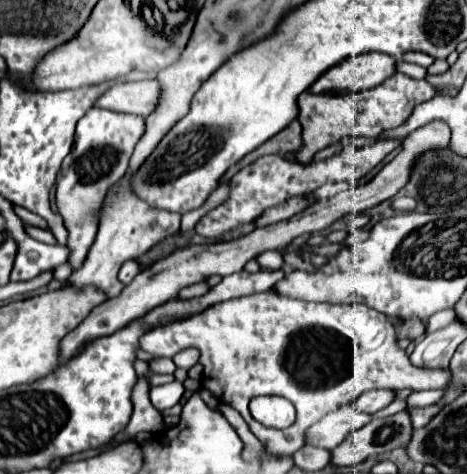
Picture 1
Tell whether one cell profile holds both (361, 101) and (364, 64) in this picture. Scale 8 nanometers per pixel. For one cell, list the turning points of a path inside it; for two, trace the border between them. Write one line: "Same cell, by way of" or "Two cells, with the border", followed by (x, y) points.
Two cells, with the border (308, 90), (314, 94), (363, 92), (364, 90), (378, 87), (378, 84), (384, 83), (384, 80), (387, 80), (396, 73)

